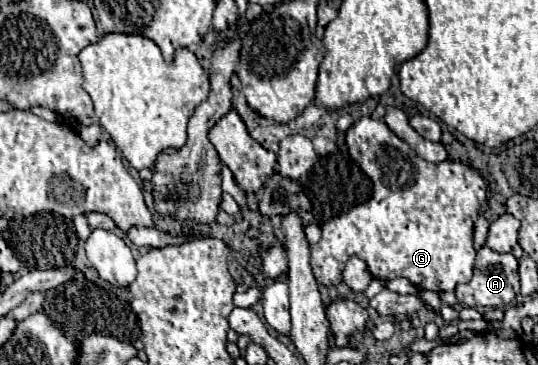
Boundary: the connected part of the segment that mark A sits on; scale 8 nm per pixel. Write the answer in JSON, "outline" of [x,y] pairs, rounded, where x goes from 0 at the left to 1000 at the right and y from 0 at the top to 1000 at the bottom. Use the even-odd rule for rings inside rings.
{"outline":[[[896,674],[888,685],[877,767],[870,778],[848,784],[848,816],[855,822],[855,833],[874,838],[874,844],[900,844],[900,838],[929,844],[929,838],[948,833],[963,800],[967,800],[967,778],[963,778],[963,718],[959,718],[959,707],[952,696],[914,690],[907,674]]]}

